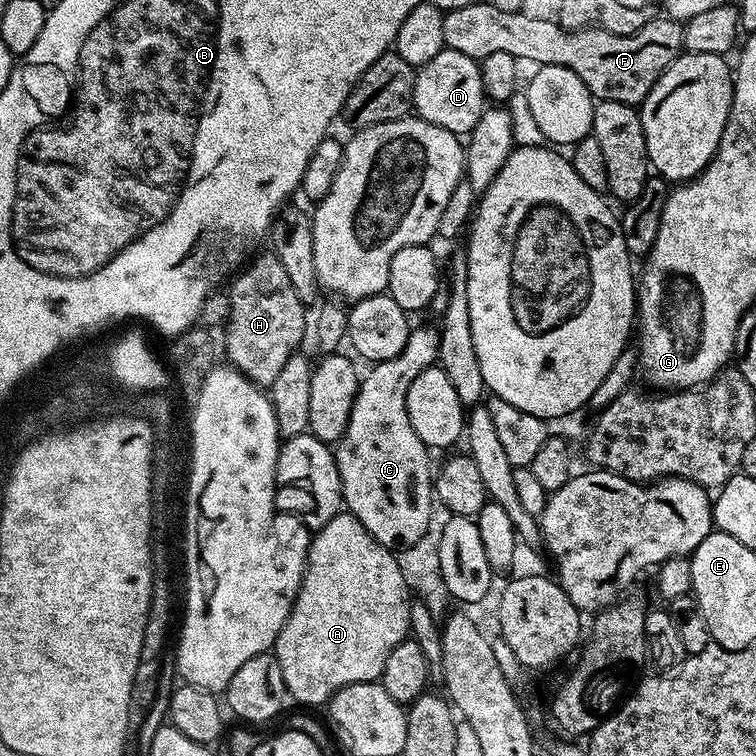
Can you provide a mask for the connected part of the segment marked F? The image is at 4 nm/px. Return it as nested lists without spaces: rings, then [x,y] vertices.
[[[489,2],[462,6],[462,10],[444,13],[442,38],[445,48],[458,50],[476,61],[490,54],[510,54],[515,59],[534,58],[541,65],[568,67],[578,74],[597,101],[609,100],[639,106],[658,78],[681,55],[684,29],[677,21],[657,18],[646,22],[634,34],[610,34],[601,28],[569,30],[559,22],[530,18],[521,11],[500,10]]]

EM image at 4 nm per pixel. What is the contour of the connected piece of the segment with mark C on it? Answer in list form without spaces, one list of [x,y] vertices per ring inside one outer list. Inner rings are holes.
[[[402,346],[402,350],[394,358],[389,360],[378,360],[371,365],[372,368],[368,373],[363,373],[360,389],[356,391],[354,398],[354,406],[350,410],[350,422],[346,426],[343,436],[340,437],[338,443],[334,448],[334,455],[336,458],[336,465],[338,466],[338,474],[342,478],[342,490],[344,491],[344,502],[347,511],[351,512],[353,516],[358,518],[358,522],[362,522],[362,526],[366,526],[366,530],[385,548],[393,550],[401,550],[414,546],[422,534],[426,532],[427,523],[430,522],[430,502],[434,497],[434,472],[433,469],[428,469],[428,455],[430,449],[428,445],[422,442],[422,438],[418,438],[418,434],[414,430],[414,426],[410,426],[410,414],[406,410],[406,398],[410,390],[410,382],[414,382],[414,378],[418,378],[418,374],[410,364],[410,348]]]

